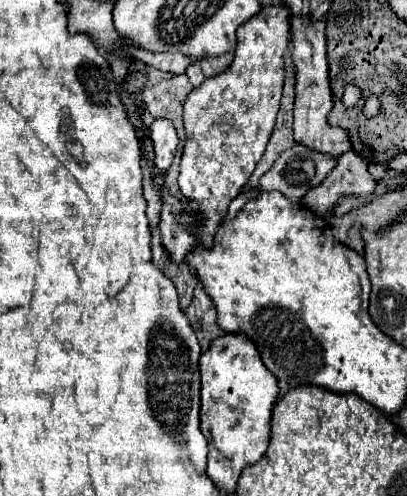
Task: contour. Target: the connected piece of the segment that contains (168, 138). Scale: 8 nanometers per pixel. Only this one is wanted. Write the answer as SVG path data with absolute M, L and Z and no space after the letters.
M154 119L150 125L150 139L154 143L154 165L166 173L178 147L178 135L168 119Z

